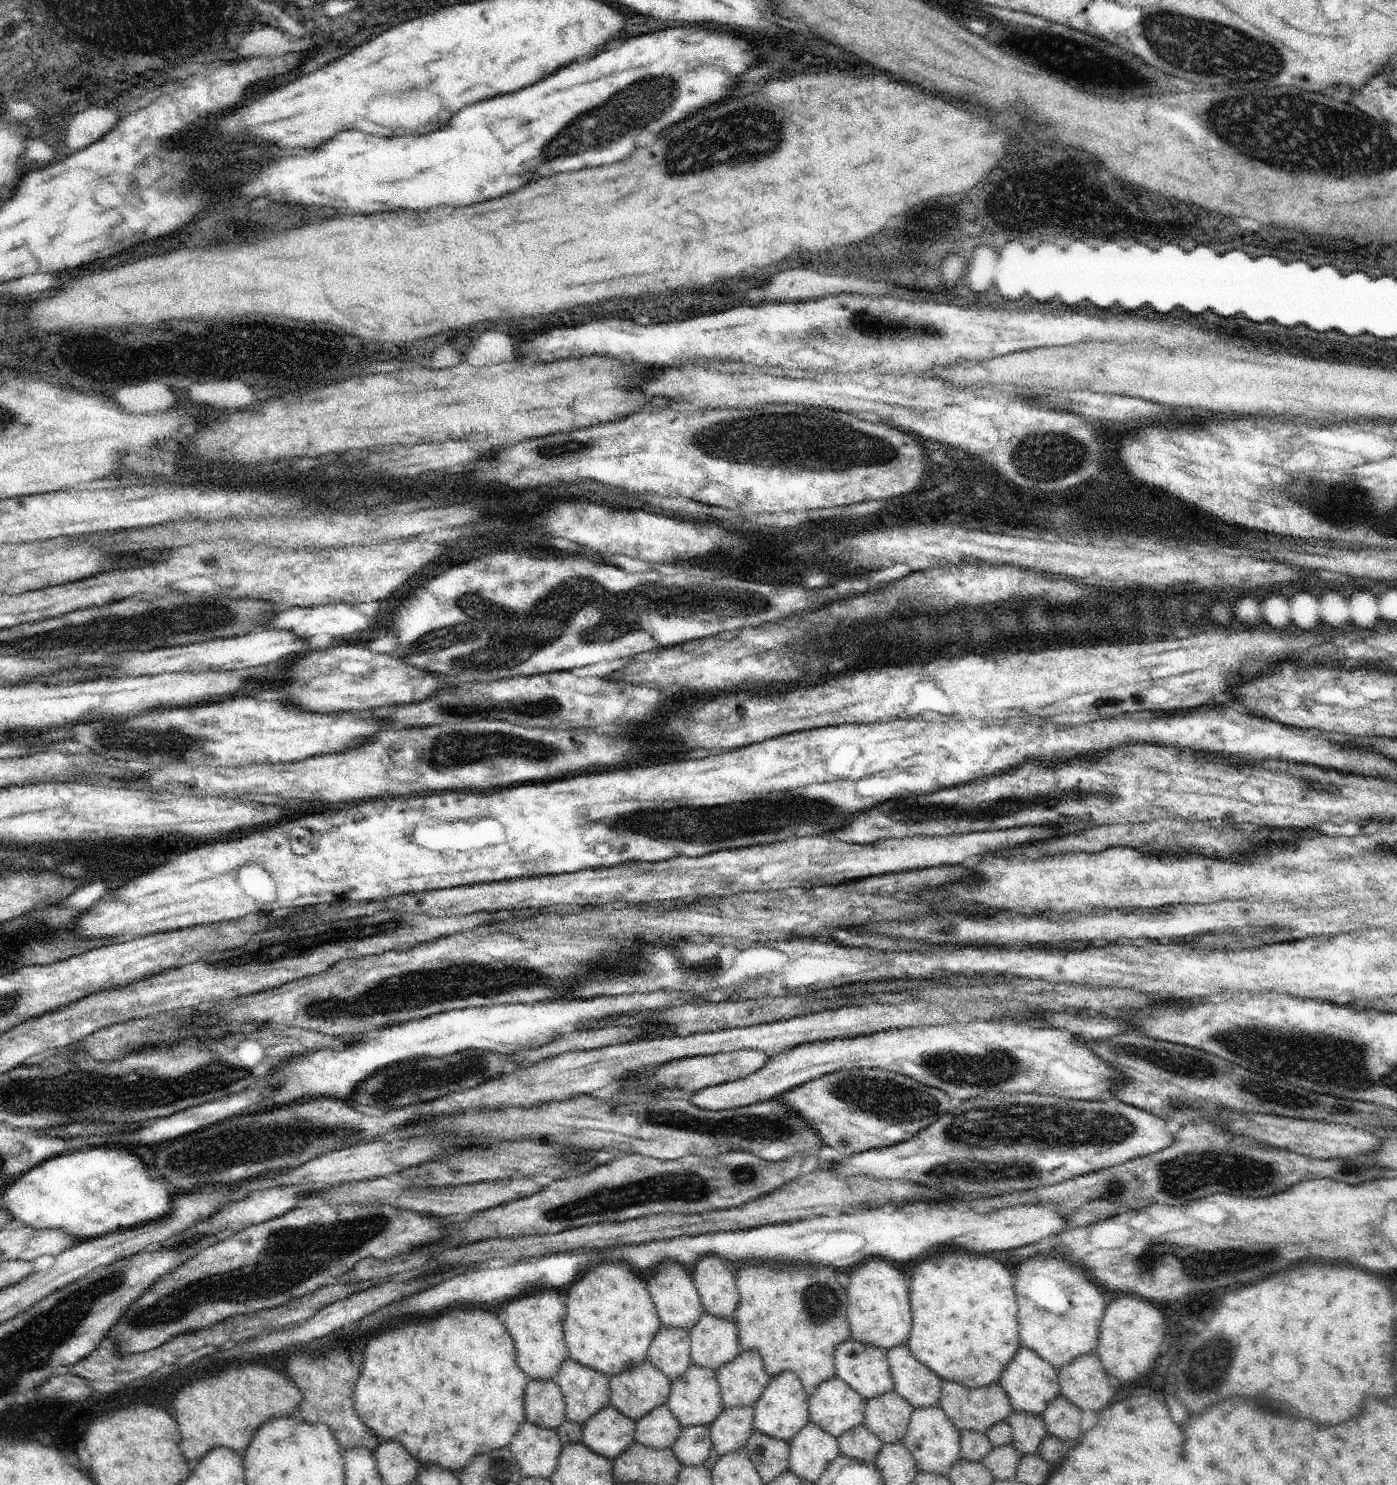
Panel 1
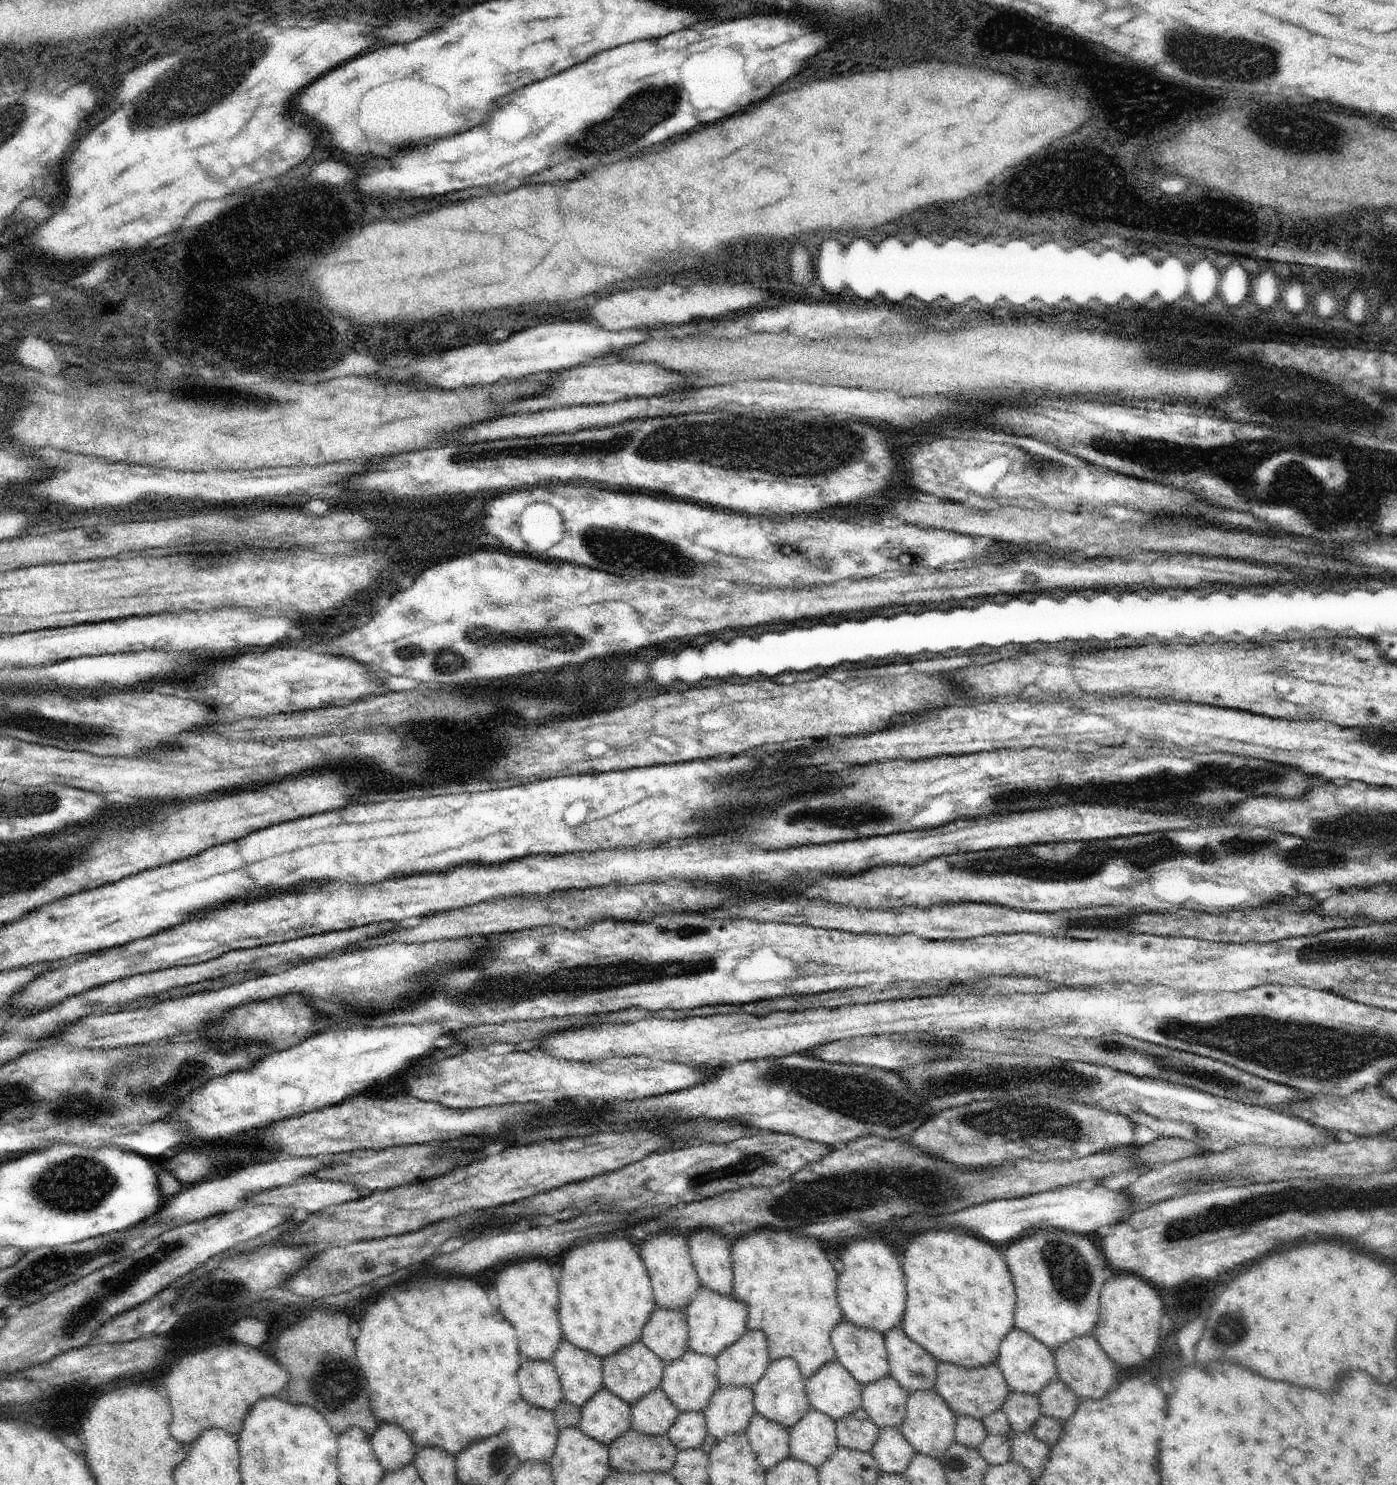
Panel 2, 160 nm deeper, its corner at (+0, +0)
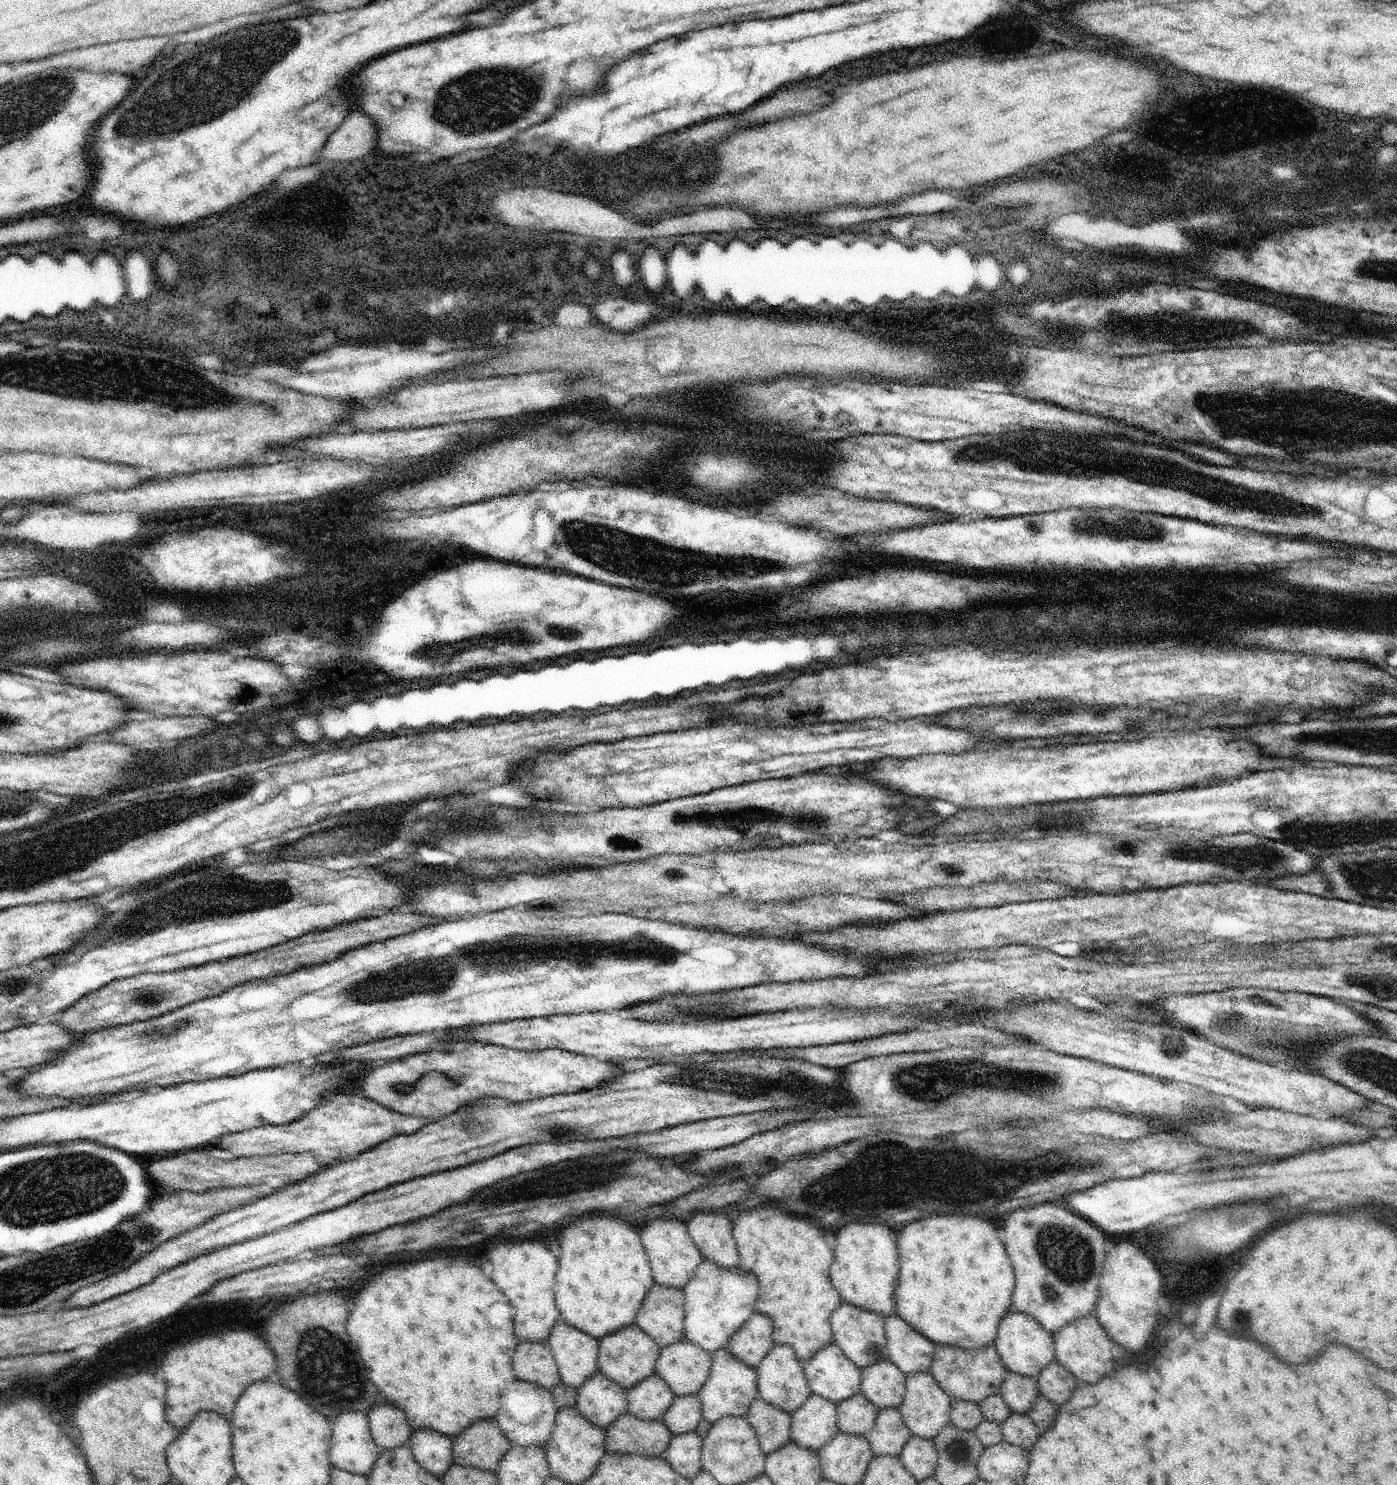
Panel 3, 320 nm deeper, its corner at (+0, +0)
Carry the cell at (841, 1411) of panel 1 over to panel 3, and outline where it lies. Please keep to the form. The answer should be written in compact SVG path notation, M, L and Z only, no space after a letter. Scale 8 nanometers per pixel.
M834 1341L803 1363L811 1394L838 1406L860 1393L861 1370L844 1356Z

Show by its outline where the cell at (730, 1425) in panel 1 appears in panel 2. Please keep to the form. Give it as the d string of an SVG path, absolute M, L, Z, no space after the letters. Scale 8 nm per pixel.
M719 1386L703 1414L707 1430L701 1450L708 1455L714 1444L722 1438L746 1433L755 1414L753 1390L748 1386Z

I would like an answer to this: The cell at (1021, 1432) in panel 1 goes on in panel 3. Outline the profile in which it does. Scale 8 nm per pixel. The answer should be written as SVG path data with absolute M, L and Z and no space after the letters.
M1008 1372L1002 1382L1001 1396L1012 1414L1026 1414L1032 1401L1039 1395L1039 1384L1036 1377L1026 1377Z

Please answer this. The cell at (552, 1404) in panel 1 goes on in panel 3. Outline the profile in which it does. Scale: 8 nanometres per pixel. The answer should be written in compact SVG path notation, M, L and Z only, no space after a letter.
M522 1342L514 1354L514 1370L520 1380L552 1390L561 1383L560 1372L547 1342Z

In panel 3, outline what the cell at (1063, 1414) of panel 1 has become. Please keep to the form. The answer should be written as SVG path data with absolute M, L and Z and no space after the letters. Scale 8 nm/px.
M1055 1358L1040 1371L1037 1381L1039 1394L1043 1394L1058 1406L1063 1405L1080 1384L1078 1378Z

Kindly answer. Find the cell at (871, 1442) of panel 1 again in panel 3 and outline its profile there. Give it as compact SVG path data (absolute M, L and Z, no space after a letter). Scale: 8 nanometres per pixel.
M856 1394L837 1406L838 1433L867 1438L878 1414L879 1410L866 1400L864 1394Z

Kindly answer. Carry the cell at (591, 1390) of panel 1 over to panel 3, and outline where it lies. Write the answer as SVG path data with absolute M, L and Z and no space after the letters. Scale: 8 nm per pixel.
M559 1320L547 1340L558 1366L561 1383L580 1390L582 1384L598 1374L599 1340Z

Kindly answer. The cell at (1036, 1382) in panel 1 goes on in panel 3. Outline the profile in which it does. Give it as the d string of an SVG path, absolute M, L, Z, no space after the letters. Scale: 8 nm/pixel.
M1010 1310L1008 1314L1004 1314L1004 1318L1000 1320L1000 1326L998 1326L994 1345L1007 1372L1016 1372L1024 1378L1037 1378L1040 1371L1055 1358L1053 1334L1048 1332L1035 1316L1028 1313L1020 1314L1020 1312Z

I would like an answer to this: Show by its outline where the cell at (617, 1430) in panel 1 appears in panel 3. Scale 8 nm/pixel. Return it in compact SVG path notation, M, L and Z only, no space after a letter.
M598 1371L577 1395L577 1410L590 1424L607 1430L622 1414L628 1414L627 1390Z

